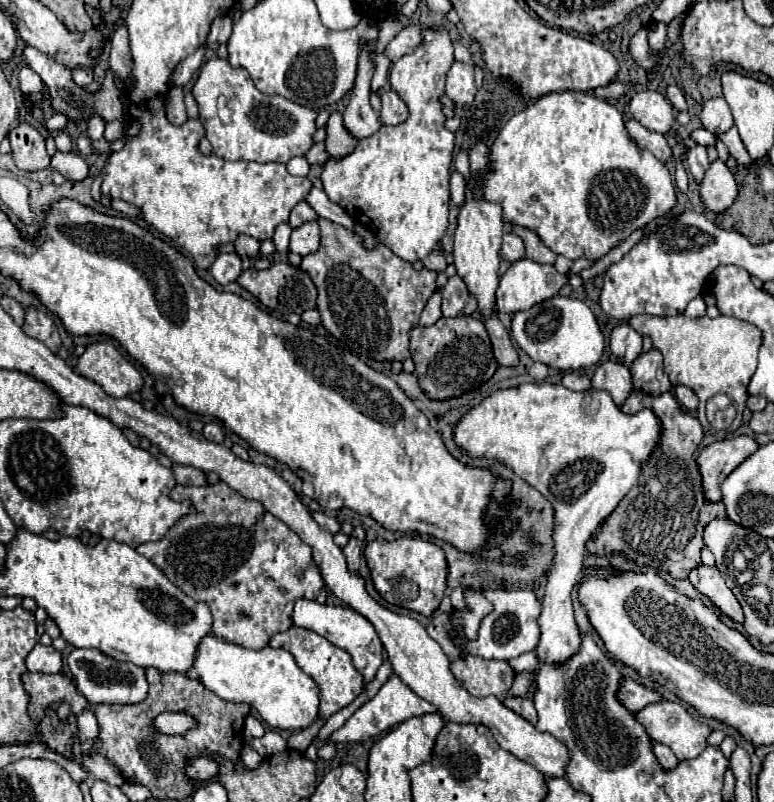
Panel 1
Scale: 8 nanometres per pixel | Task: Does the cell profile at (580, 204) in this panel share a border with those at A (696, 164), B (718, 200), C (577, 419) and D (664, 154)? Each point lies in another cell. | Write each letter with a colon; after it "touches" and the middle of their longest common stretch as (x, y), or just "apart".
A: apart
B: apart
C: apart
D: touches (640, 146)

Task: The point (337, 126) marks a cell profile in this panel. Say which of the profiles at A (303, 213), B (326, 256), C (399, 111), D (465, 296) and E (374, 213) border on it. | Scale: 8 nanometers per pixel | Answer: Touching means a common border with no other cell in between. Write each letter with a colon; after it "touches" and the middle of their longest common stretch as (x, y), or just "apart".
A: apart
B: apart
C: apart
D: apart
E: touches (346, 154)

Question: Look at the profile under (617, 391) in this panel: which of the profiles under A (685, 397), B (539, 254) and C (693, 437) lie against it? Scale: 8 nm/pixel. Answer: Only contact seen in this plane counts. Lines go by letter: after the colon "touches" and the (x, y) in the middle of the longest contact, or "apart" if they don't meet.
A: apart
B: apart
C: touches (627, 397)

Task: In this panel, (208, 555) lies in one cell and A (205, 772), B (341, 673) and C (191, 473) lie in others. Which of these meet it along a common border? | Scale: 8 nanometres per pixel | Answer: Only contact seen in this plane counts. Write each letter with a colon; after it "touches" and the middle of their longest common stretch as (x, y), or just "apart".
A: apart
B: touches (277, 633)
C: touches (193, 485)

